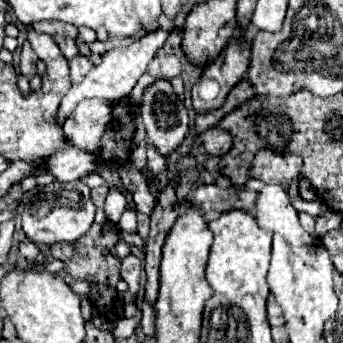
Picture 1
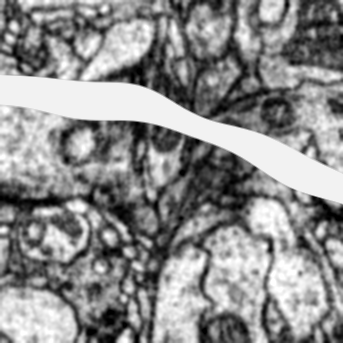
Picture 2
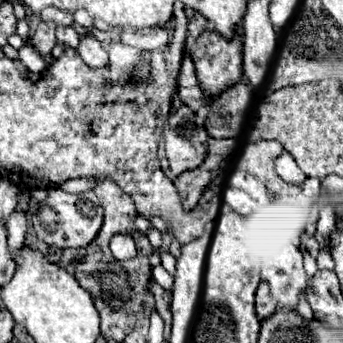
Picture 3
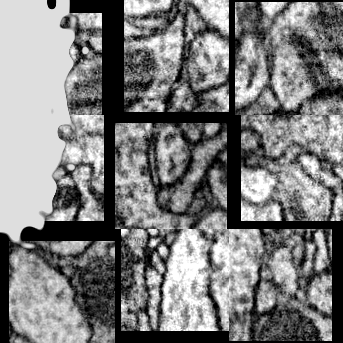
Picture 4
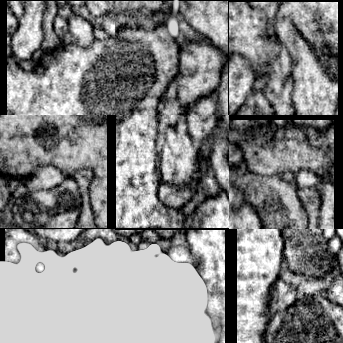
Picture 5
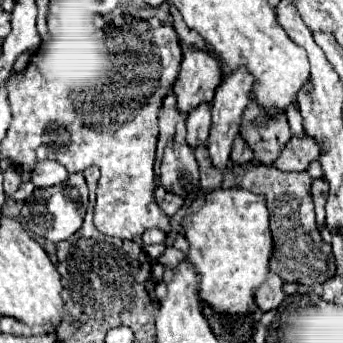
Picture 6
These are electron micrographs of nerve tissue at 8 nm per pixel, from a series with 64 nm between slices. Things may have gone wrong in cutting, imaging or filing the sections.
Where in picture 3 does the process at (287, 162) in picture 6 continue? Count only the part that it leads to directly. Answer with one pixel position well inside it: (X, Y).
(314, 121)

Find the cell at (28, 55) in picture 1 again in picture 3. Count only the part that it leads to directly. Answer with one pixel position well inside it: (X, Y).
(45, 39)

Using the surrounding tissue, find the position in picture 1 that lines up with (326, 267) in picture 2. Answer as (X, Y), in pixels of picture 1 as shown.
(328, 261)

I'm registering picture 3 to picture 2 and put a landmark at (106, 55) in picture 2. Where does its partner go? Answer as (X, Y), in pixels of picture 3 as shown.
(111, 78)

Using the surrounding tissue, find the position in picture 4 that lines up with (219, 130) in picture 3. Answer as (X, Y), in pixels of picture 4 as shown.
(197, 130)

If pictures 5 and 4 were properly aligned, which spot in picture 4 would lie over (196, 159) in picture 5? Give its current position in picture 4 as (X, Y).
(193, 168)

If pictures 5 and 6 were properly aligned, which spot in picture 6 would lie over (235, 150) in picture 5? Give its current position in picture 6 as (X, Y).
(244, 144)

